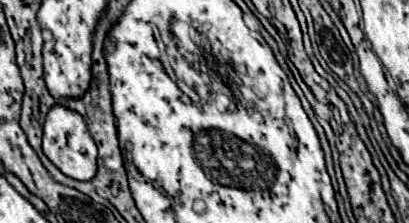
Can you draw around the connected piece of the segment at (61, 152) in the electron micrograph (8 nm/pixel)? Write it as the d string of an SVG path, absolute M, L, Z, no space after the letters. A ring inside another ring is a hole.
M54 106L48 112L48 118L44 124L42 150L70 178L92 180L96 176L96 144L88 132L88 128L84 126L84 118L64 106Z

